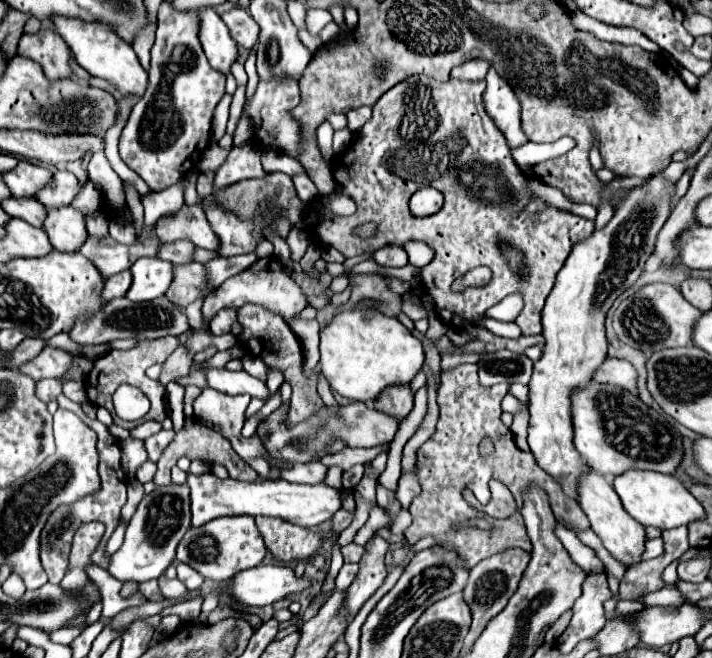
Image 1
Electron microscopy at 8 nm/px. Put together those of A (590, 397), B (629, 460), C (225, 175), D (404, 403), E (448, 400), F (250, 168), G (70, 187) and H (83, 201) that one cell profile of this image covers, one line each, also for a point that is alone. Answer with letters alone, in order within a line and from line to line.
A B
C F
D
E
G
H

